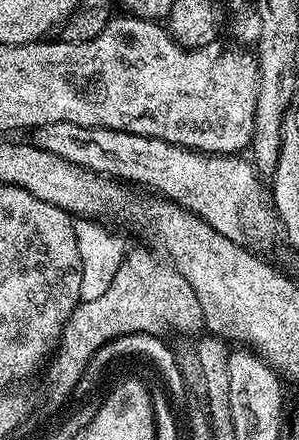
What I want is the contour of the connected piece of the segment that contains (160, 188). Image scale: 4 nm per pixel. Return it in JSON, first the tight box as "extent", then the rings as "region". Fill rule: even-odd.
{"extent":[31,122,279,248],"region":[[[51,122],[42,128],[32,129],[31,140],[38,148],[47,150],[47,154],[59,154],[59,158],[67,162],[75,162],[75,166],[83,166],[92,172],[102,173],[118,182],[128,182],[130,185],[142,184],[145,187],[142,189],[152,190],[164,199],[171,200],[181,208],[195,213],[215,230],[219,230],[223,238],[230,238],[236,244],[248,248],[260,248],[259,246],[276,238],[277,230],[279,234],[279,215],[277,209],[273,207],[270,189],[244,155],[197,152],[194,148],[184,148],[178,144],[163,142],[159,138],[99,126],[75,126],[75,122]]]}

